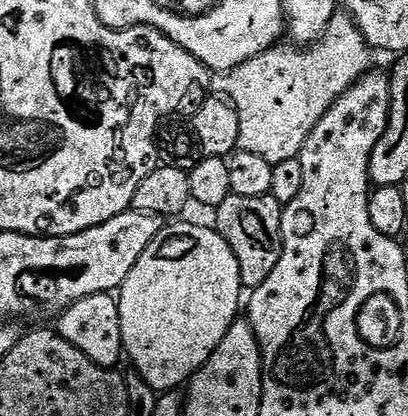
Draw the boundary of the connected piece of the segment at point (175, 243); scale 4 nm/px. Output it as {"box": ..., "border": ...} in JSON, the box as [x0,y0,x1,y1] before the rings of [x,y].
{"box":[118,220,242,392],"border":[[[176,220],[165,225],[164,230],[158,232],[158,236],[154,236],[154,240],[150,240],[146,252],[142,252],[142,256],[138,256],[134,268],[130,268],[130,276],[126,276],[126,280],[121,284],[118,291],[120,319],[122,320],[122,340],[124,341],[124,352],[127,361],[132,361],[136,365],[133,366],[135,373],[140,374],[142,380],[146,380],[146,384],[150,384],[150,388],[154,388],[158,392],[175,391],[177,388],[183,387],[191,379],[192,375],[198,373],[206,364],[206,360],[210,360],[210,356],[218,348],[218,344],[222,344],[222,340],[226,336],[226,332],[232,327],[233,322],[237,321],[239,314],[236,313],[239,310],[241,313],[242,310],[242,298],[240,302],[240,294],[242,295],[240,269],[230,244],[226,244],[224,237],[211,225],[199,226],[196,222],[180,221],[184,220]]]}

